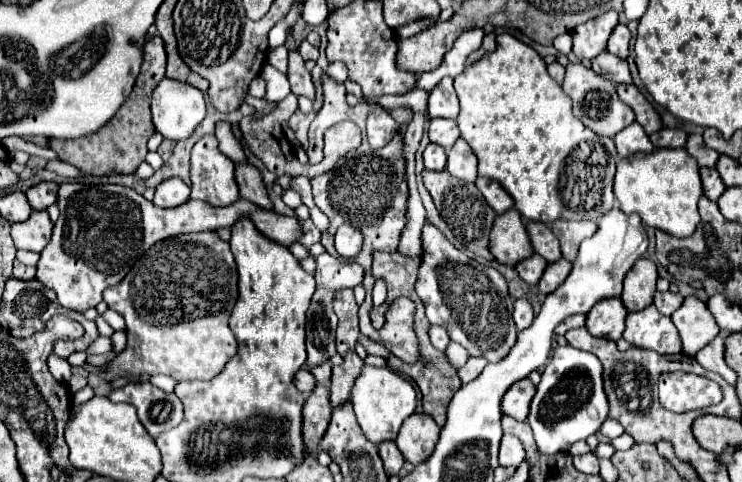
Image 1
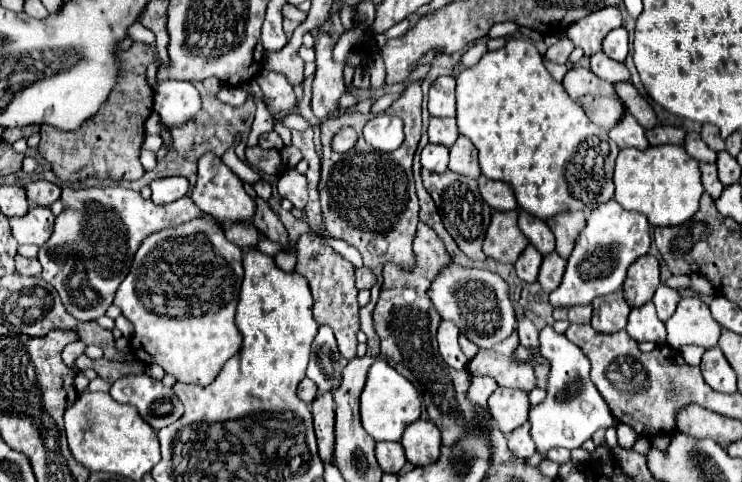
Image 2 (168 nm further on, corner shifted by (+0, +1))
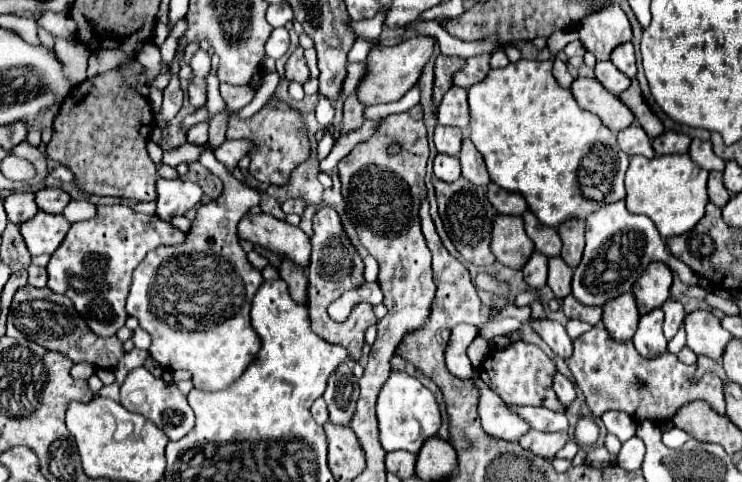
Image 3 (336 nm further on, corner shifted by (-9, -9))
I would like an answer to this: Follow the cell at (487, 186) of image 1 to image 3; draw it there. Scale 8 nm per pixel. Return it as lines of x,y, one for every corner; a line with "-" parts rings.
489,184
487,188
487,198
495,206
499,214
509,214
509,216
521,216
527,210
527,202
521,194
517,192
507,192
501,190
497,184

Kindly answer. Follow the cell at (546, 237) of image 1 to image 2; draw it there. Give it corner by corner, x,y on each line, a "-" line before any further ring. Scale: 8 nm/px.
518,208
518,226
524,232
524,236
530,240
530,244
540,252
540,254
548,254
554,252
554,234
552,230
546,226
546,222
542,222
540,218
528,214
526,210

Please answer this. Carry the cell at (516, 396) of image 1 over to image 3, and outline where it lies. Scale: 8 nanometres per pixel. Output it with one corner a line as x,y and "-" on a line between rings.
475,374
475,382
479,384
479,392
481,392
479,416
483,430
487,434
509,442
517,442
523,434
529,432
531,426
523,418
517,418
517,414
513,414
513,406
501,402
501,398
497,398
497,394
493,394
493,390
489,390
477,374

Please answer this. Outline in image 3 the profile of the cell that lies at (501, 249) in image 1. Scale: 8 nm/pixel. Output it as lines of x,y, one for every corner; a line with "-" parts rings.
505,214
495,216
491,252
495,254
497,262
521,270
529,260
529,256
533,254
533,250
535,246
531,238
525,234
521,216
505,216

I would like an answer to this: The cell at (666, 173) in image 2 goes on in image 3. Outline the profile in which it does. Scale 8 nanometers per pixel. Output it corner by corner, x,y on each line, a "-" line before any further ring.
669,154
669,156
659,156
659,158
655,156
653,160
647,160
643,156
633,156
631,164
627,168
627,174
625,174
624,186
627,190
627,196
625,196
627,210
633,214
649,216
655,222
655,226
663,238
685,234
687,230
691,230
703,218
705,206
709,202
709,198
707,198
707,172
701,170
687,154

